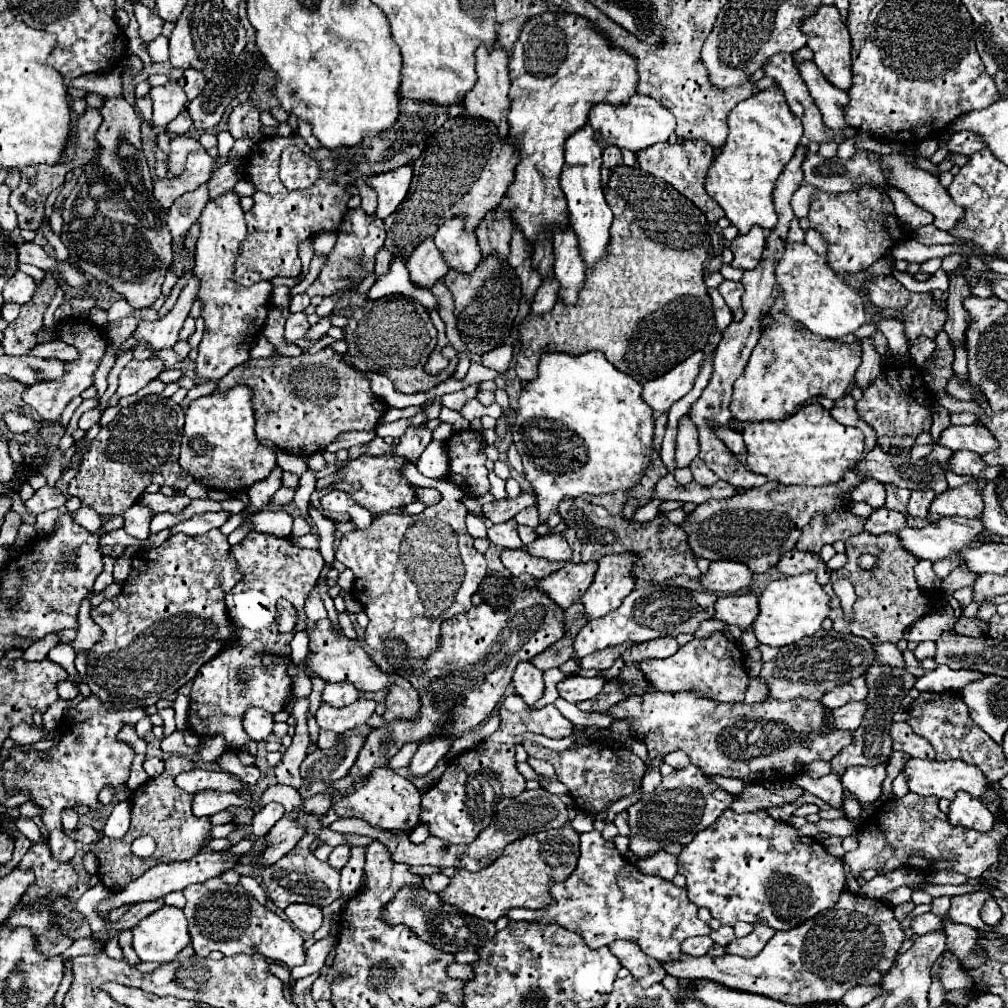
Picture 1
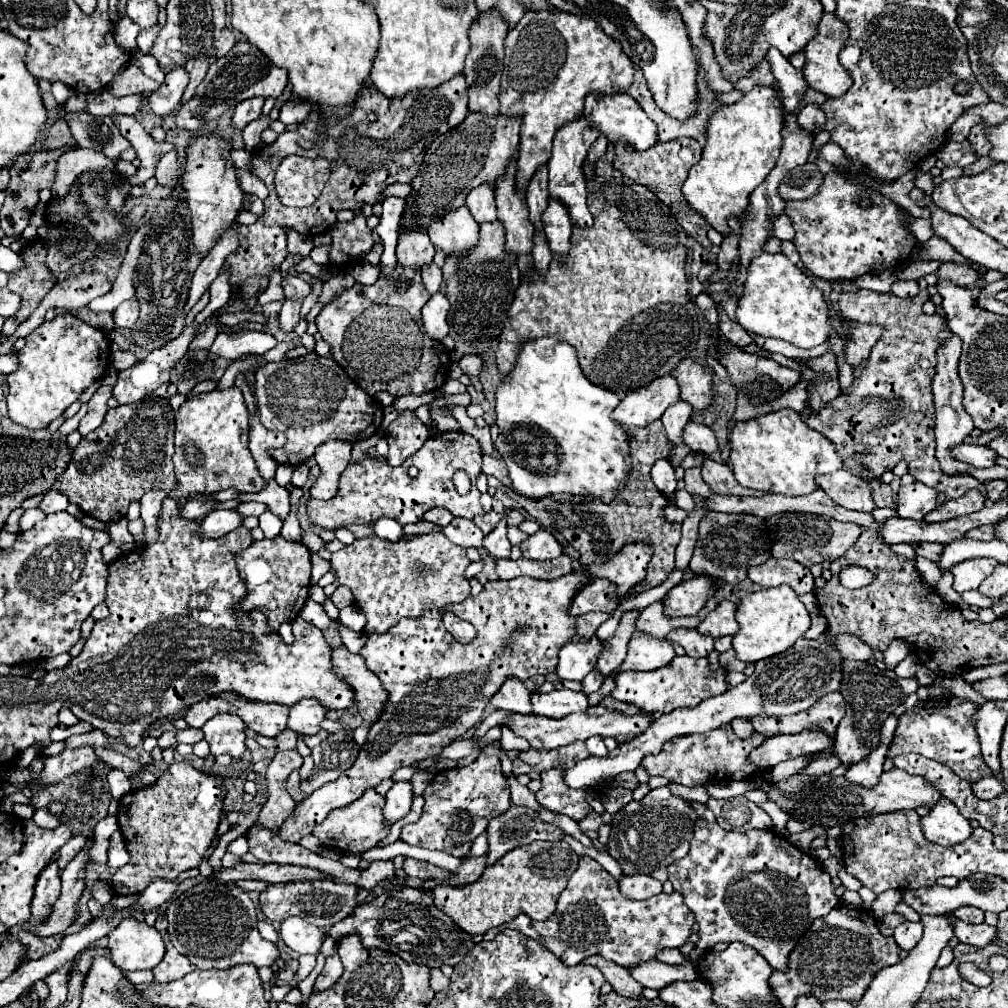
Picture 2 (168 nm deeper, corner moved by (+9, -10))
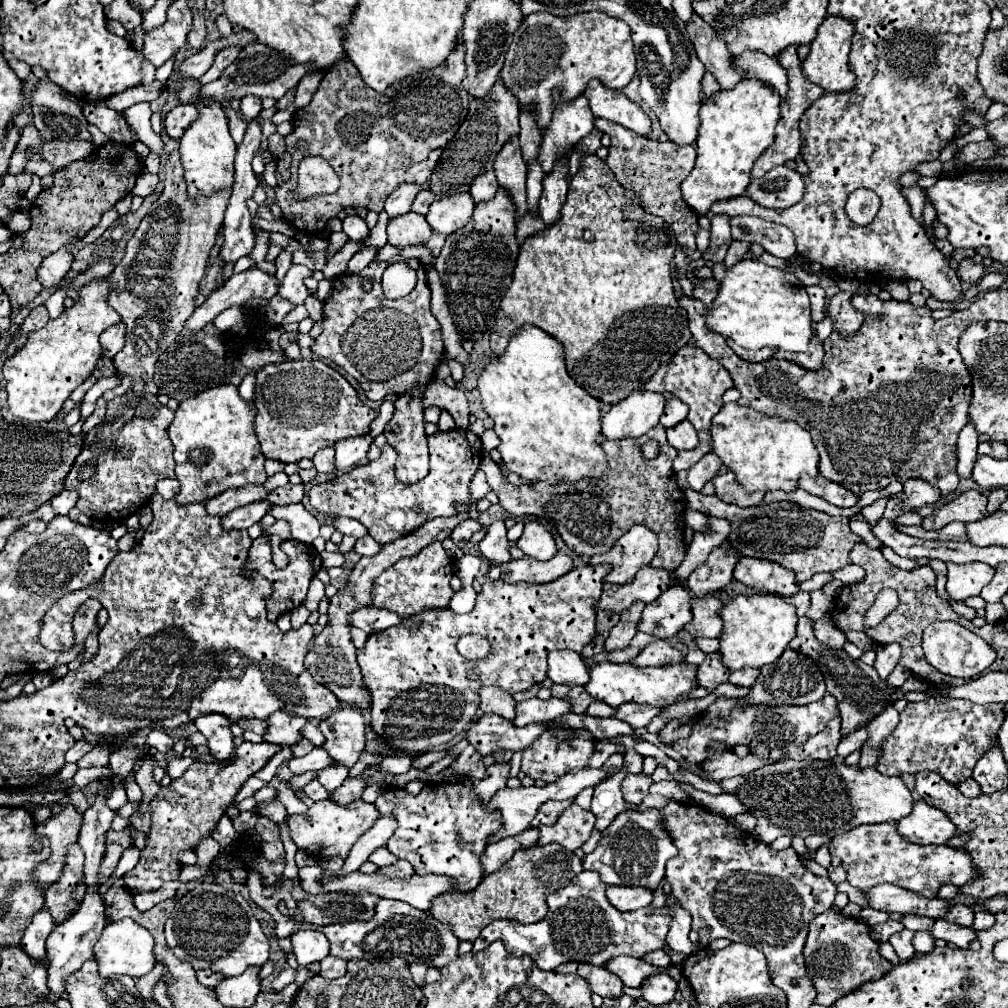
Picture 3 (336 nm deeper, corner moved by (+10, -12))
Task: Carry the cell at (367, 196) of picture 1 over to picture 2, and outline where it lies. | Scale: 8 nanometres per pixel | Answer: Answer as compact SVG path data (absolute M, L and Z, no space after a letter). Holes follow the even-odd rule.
M395 183L387 186L381 193L381 198L384 199L388 196L397 196L402 199L406 199L410 194L412 187L410 184Z

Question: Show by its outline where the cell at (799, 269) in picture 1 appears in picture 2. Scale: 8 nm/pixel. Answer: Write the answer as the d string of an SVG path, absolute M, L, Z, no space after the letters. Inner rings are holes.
M761 254L751 260L735 320L749 334L785 340L799 348L815 348L823 344L829 334L829 310L821 290L817 290L811 276L791 264L785 254Z

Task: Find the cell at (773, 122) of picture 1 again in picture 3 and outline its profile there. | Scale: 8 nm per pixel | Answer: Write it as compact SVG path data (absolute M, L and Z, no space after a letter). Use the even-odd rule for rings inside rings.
M742 80L734 90L720 90L700 108L700 130L696 138L696 166L682 180L680 190L684 202L704 216L714 202L738 198L752 180L752 166L758 156L772 146L774 128L780 118L780 96L774 88L758 80Z

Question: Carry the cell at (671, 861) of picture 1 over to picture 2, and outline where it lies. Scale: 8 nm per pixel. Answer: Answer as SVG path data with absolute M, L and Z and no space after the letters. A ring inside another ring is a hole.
M645 874L623 876L619 880L619 892L629 900L645 900L645 898L661 894L661 882Z

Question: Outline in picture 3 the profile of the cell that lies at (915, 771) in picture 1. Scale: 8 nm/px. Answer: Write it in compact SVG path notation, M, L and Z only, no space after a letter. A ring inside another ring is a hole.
M790 758L752 772L736 790L736 796L750 808L750 814L758 818L756 838L766 844L774 842L778 836L806 838L810 834L826 834L832 838L860 824L900 820L912 812L912 792L898 776L882 776L876 768L860 772L856 766L796 762Z

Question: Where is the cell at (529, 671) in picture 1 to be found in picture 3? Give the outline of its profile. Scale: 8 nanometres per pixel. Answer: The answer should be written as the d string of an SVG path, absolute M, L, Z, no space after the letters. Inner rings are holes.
M488 686L482 688L478 694L480 694L480 710L484 714L498 714L508 720L516 718L516 700L508 690Z

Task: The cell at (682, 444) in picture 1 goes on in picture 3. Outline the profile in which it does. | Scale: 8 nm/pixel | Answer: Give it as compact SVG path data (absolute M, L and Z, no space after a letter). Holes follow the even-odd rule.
M670 398L670 400L666 402L664 414L660 416L660 424L662 424L664 428L672 428L672 426L680 424L686 416L688 416L688 406L686 406L682 400Z

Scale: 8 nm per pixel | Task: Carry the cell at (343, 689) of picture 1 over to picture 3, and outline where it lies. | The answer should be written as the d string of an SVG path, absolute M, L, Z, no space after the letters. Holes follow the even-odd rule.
M274 712L268 720L268 732L264 736L266 742L272 744L288 744L294 746L298 740L302 740L302 728L306 726L306 718L292 716L290 712Z

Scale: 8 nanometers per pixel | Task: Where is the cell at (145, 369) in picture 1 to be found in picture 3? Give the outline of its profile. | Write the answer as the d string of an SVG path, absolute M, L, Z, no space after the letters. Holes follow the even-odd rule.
M250 268L246 272L230 276L220 288L216 288L202 306L194 310L194 314L186 320L180 336L194 336L204 328L208 322L212 322L222 310L232 308L232 306L242 306L248 298L258 296L270 300L276 292L276 278L268 276L260 268Z

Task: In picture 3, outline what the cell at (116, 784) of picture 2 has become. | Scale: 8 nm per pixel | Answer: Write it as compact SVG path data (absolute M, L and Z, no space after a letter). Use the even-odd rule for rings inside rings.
M128 748L128 750L116 750L112 756L110 756L110 762L108 762L108 768L110 768L110 774L114 778L114 782L120 782L122 778L126 778L137 760L141 759L143 754L138 748Z

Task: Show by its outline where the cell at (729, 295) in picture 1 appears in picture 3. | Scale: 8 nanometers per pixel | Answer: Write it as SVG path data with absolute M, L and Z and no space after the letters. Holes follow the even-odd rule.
M728 340L728 346L736 352L736 354L740 354L740 358L744 358L744 360L748 360L748 362L764 362L764 360L768 360L774 352L776 352L776 348L762 348L762 350L744 350L744 348L740 348L738 344L732 344L732 340Z

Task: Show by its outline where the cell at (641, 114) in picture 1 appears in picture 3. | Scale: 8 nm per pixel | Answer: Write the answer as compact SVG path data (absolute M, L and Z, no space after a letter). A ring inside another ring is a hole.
M592 80L584 90L584 96L588 98L590 110L596 118L620 124L638 136L650 134L648 114L636 102L628 100L620 90L608 90L598 80Z

